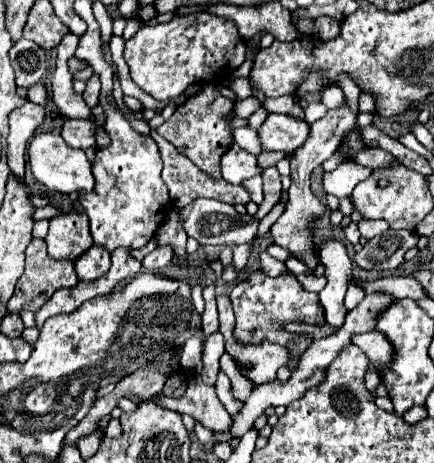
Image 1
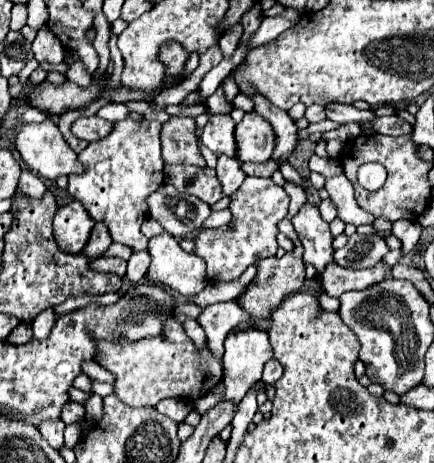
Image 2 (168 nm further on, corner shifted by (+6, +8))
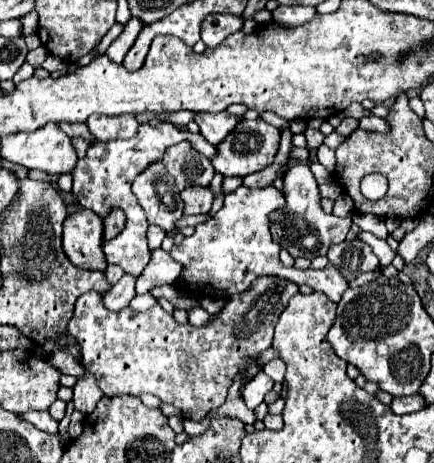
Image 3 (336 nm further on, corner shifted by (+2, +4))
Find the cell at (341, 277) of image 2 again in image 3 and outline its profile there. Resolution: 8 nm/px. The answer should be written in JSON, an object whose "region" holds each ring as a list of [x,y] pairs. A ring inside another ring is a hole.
{"region":[[[274,186],[264,188],[236,188],[232,194],[224,198],[224,206],[216,212],[208,222],[196,226],[196,232],[182,240],[182,244],[174,244],[170,250],[172,258],[184,264],[184,284],[190,292],[198,290],[202,296],[218,296],[228,298],[240,294],[250,288],[250,284],[262,274],[276,274],[286,280],[296,282],[298,286],[306,284],[316,292],[324,292],[334,302],[340,302],[340,296],[350,288],[348,282],[342,278],[336,266],[328,264],[322,270],[296,270],[284,268],[280,264],[279,254],[281,246],[272,240],[270,234],[270,220],[268,216],[274,210],[284,208],[284,194],[278,192]]]}

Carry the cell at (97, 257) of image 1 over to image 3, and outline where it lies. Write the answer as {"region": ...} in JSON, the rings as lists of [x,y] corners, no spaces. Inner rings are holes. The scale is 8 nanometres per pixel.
{"region":[[[112,210],[112,212],[104,218],[104,242],[112,240],[116,234],[120,234],[122,228],[124,228],[124,222],[126,222],[124,212]]]}

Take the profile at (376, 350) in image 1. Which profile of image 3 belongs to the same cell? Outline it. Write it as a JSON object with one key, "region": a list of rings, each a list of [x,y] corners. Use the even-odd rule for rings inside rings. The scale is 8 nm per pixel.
{"region":[[[200,306],[188,312],[188,320],[190,320],[190,324],[192,324],[192,326],[198,326],[198,328],[204,326],[204,324],[208,324],[212,318],[214,318],[214,316],[208,314],[208,312],[206,312],[204,308],[200,308]]]}

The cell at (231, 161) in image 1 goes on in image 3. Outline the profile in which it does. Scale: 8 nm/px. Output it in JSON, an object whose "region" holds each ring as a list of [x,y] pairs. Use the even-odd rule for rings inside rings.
{"region":[[[200,112],[196,116],[196,122],[200,126],[200,134],[212,144],[220,144],[220,140],[224,140],[224,136],[228,136],[228,132],[232,132],[232,128],[238,124],[238,116],[232,116],[228,112],[216,112],[216,114],[208,114],[208,112]]]}

